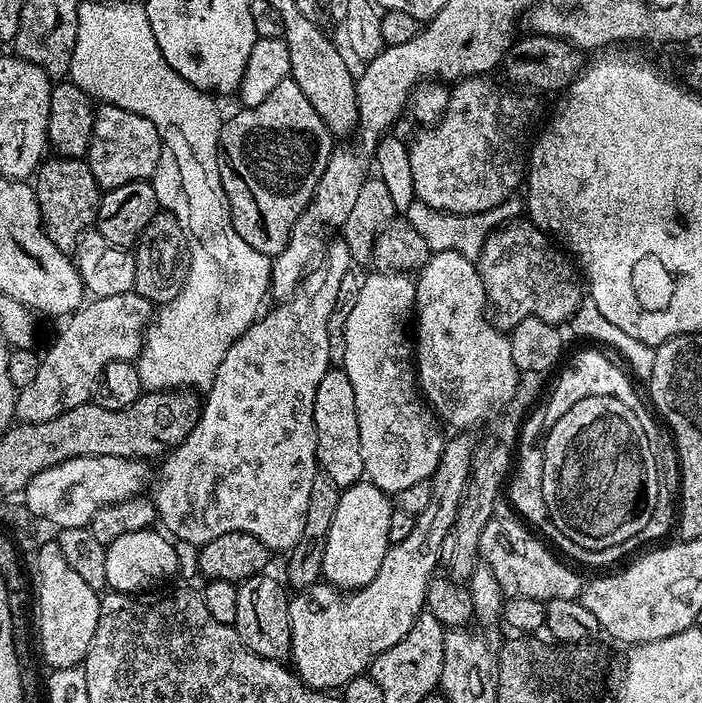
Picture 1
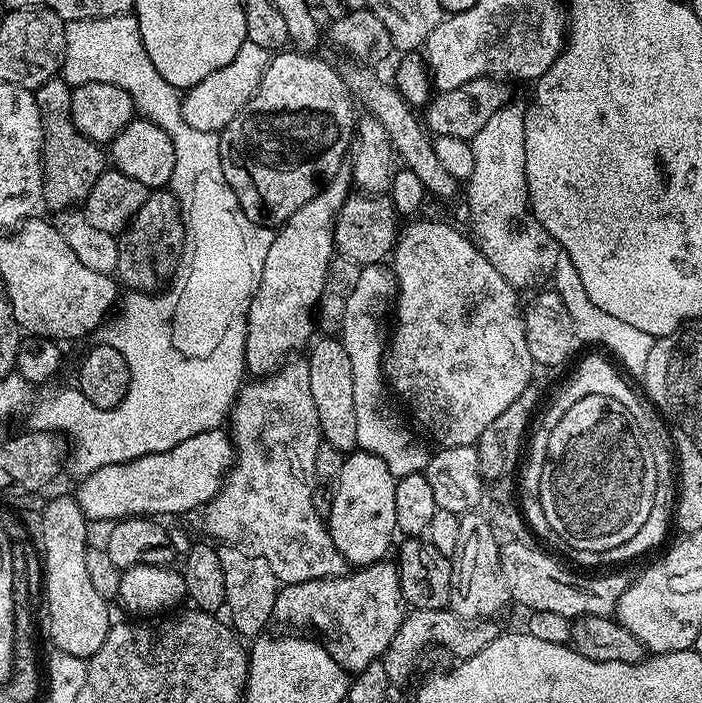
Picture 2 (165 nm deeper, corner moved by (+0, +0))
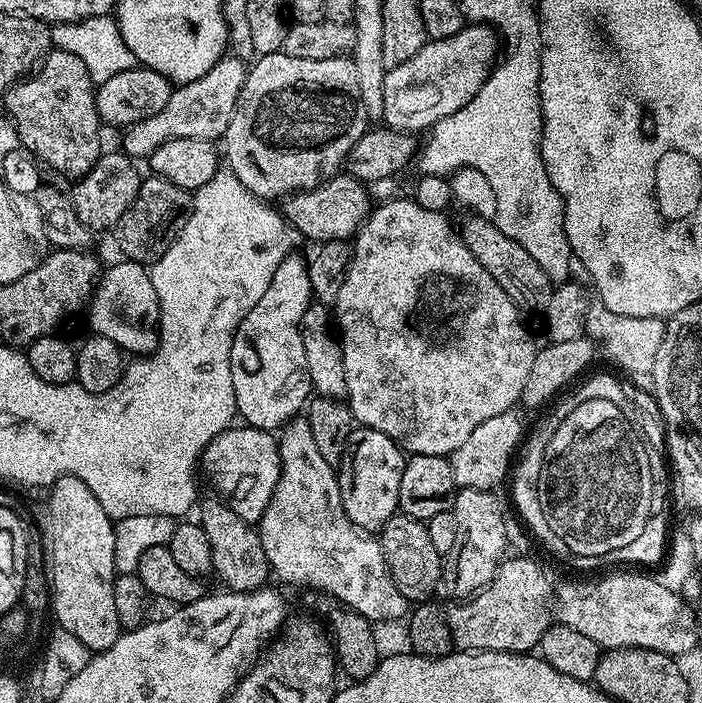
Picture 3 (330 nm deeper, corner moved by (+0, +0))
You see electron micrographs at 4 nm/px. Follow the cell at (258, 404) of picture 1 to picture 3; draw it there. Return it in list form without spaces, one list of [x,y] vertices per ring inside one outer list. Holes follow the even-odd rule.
[[[293,418],[284,425],[279,433],[280,441],[280,477],[278,486],[270,498],[270,506],[262,514],[258,531],[262,550],[266,550],[269,569],[280,580],[288,584],[301,584],[301,589],[317,590],[340,601],[345,608],[353,608],[370,621],[400,620],[403,621],[410,612],[410,602],[394,586],[380,549],[379,539],[363,528],[354,526],[346,518],[342,506],[340,478],[337,469],[322,458],[318,446],[314,446],[314,434],[310,434],[307,419]]]

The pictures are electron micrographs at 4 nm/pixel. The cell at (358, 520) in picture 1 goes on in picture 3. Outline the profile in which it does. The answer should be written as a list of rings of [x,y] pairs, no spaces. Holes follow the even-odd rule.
[[[353,427],[338,465],[338,475],[342,506],[346,510],[346,518],[350,518],[354,526],[376,534],[390,517],[397,515],[400,506],[398,482],[402,482],[405,459],[404,449],[386,438],[386,434],[373,428]]]

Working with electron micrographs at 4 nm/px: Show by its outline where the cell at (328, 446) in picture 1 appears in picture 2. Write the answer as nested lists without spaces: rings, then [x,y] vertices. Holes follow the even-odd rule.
[[[332,334],[319,338],[320,341],[317,339],[307,349],[306,359],[310,366],[310,394],[314,398],[314,406],[318,406],[320,435],[323,443],[334,446],[334,450],[345,454],[355,452],[358,448],[358,422],[354,418],[354,373],[350,358],[343,340]]]

